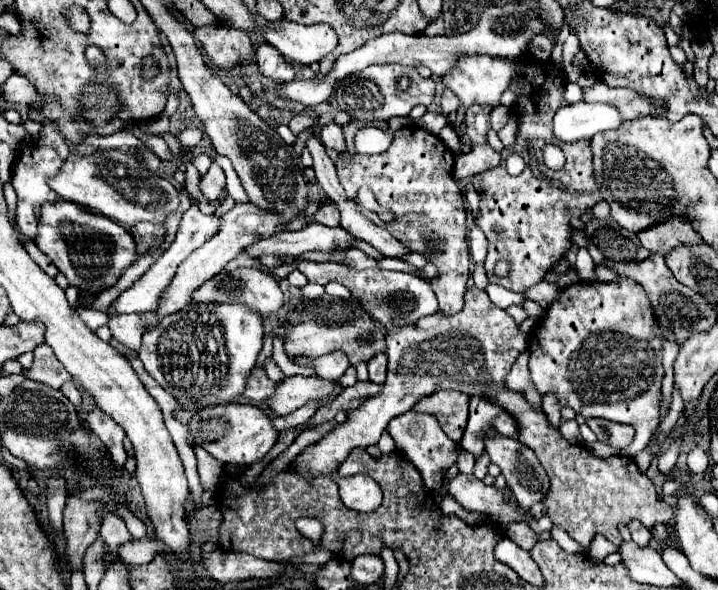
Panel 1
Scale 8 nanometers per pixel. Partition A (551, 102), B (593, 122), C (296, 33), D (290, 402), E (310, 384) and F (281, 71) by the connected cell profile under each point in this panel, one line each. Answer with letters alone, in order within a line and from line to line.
A
B
C
D E
F

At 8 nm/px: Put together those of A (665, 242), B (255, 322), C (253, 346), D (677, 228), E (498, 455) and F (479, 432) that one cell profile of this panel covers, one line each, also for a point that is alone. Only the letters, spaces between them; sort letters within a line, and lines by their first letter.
A D
B C
E
F

